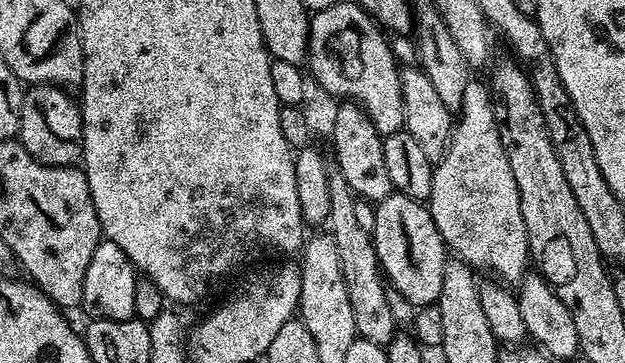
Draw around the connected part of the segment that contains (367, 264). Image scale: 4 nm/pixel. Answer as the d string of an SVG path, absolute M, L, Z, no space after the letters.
M327 165L326 171L328 172L328 216L325 225L336 244L336 252L340 255L340 272L344 272L348 300L352 300L352 320L356 320L356 332L359 338L372 340L372 344L385 347L394 338L396 323L392 308L388 308L386 296L388 288L378 265L374 239L371 232L364 232L360 228L363 219L358 215L359 203L354 197L352 188L348 188L348 180L344 180L338 165Z

